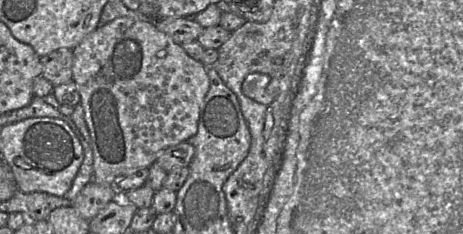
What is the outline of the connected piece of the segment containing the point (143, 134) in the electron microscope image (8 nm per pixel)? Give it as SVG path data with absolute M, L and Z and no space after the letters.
M129 17L117 18L87 35L82 42L73 49L72 80L76 83L80 104L84 110L84 117L91 135L93 151L93 181L102 185L113 185L122 177L131 174L141 168L149 168L157 159L158 155L166 148L186 142L197 133L201 105L210 88L207 67L200 61L191 58L183 49L182 45L175 42L169 35L158 30L153 22L134 20Z

